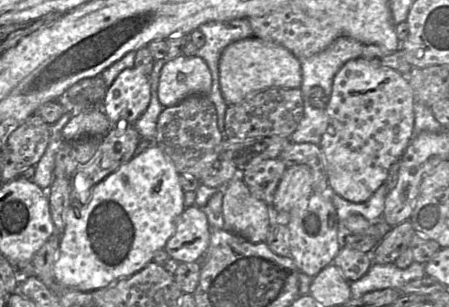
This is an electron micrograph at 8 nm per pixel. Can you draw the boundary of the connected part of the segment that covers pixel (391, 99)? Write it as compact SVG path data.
M362 57L343 65L333 79L326 108L328 126L319 144L332 193L353 203L363 203L385 182L391 166L400 160L412 140L415 101L408 77L396 70L372 64Z

